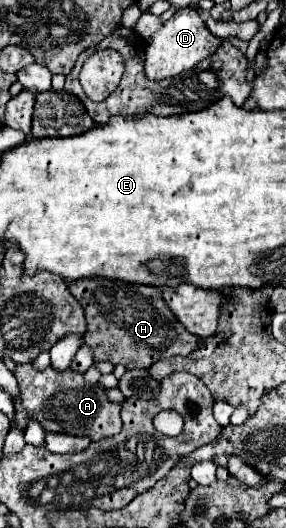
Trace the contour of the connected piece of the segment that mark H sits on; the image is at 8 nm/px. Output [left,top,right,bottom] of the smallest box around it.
[68,277,200,369]

